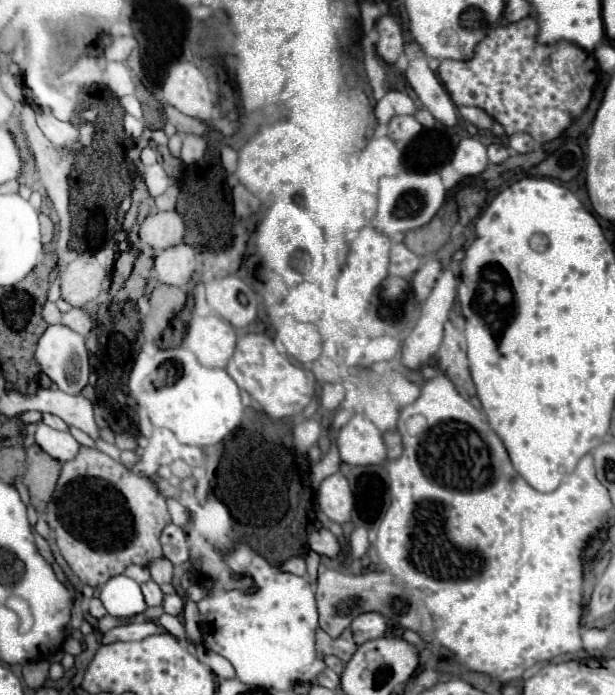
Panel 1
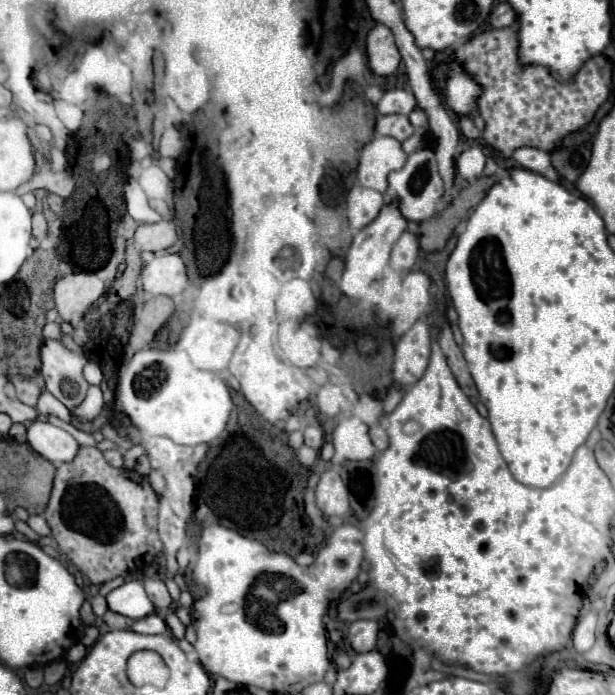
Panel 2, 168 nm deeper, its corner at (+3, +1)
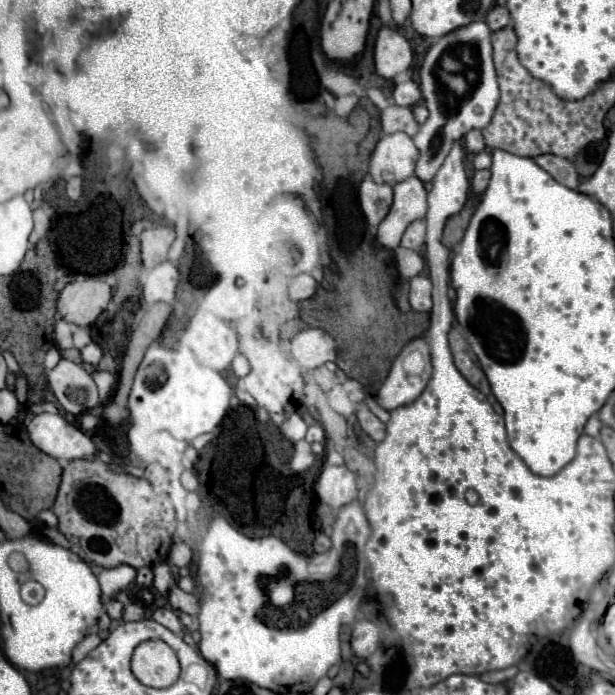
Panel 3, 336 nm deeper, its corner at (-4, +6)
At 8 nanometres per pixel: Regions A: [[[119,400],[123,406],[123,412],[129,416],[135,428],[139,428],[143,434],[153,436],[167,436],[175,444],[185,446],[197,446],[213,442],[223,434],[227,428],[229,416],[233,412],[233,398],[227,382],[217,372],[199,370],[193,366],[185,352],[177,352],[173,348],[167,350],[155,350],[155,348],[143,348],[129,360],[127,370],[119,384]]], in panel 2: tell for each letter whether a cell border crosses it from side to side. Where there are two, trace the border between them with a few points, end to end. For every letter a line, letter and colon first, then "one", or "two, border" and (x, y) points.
A: one

